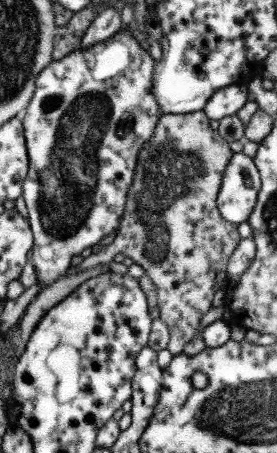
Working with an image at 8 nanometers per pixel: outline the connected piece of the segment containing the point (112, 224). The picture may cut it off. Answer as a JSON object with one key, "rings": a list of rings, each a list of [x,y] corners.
{"rings":[[[120,27],[120,30],[111,36],[110,39],[96,43],[86,49],[80,49],[66,54],[60,60],[50,62],[34,79],[35,89],[30,103],[21,114],[21,125],[23,128],[23,137],[28,157],[27,174],[21,183],[21,196],[25,202],[27,223],[29,224],[31,235],[33,236],[33,245],[30,249],[30,260],[34,265],[37,282],[42,284],[41,289],[51,284],[56,279],[62,277],[68,267],[70,267],[70,258],[80,254],[84,248],[96,244],[103,236],[116,230],[126,200],[126,193],[132,178],[134,170],[138,164],[137,156],[140,147],[144,141],[151,138],[156,122],[162,114],[160,107],[156,105],[156,100],[151,92],[152,72],[154,72],[155,62],[150,54],[142,49],[139,43],[130,36],[126,30]]]}

